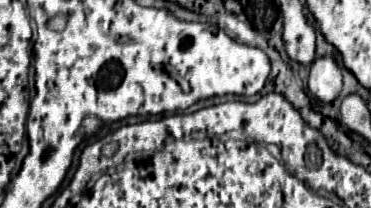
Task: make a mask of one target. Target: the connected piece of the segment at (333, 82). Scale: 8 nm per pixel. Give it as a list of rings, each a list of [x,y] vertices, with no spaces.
[[[320,56],[312,62],[310,78],[308,78],[310,92],[324,102],[332,102],[342,90],[342,66],[338,64],[336,56]]]

